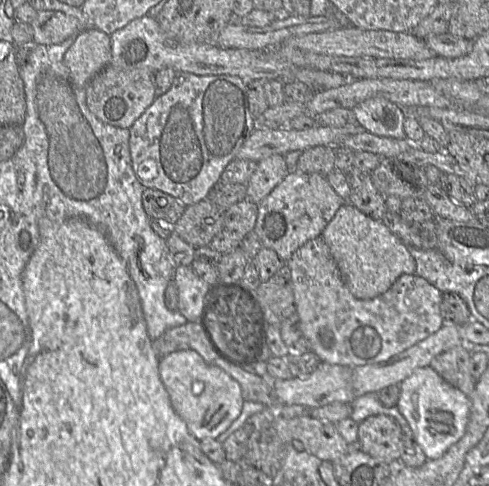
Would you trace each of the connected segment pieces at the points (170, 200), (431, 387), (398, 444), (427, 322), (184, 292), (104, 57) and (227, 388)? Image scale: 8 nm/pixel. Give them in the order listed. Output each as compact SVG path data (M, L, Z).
M146 188L142 194L145 212L150 218L174 225L183 215L186 205L177 198L154 188Z
M431 366L415 370L400 385L397 408L408 422L427 460L441 458L463 437L470 417L470 397L443 380Z
M370 416L358 424L356 447L381 462L400 465L402 443L402 429L390 416Z
M321 236L311 239L299 247L292 254L291 258L285 262L285 264L289 267L291 272L296 313L300 318L302 337L305 337L310 342L312 346L312 353L316 354L322 362L341 365L349 368L381 363L426 339L433 333L437 332L443 325L443 317L440 311L443 293L432 284L430 284L427 280L416 274L401 275L385 293L375 298L363 300L353 296L344 283L340 271L330 253L330 250Z
M177 266L174 282L178 289L178 310L189 322L203 321L206 296L210 285L191 266Z
M89 28L79 32L64 54L73 83L85 88L88 82L111 61L111 38L107 33Z
M179 350L159 359L160 379L169 395L174 411L186 423L187 429L199 442L216 439L240 415L244 402L240 384L221 368L210 365L194 350Z

